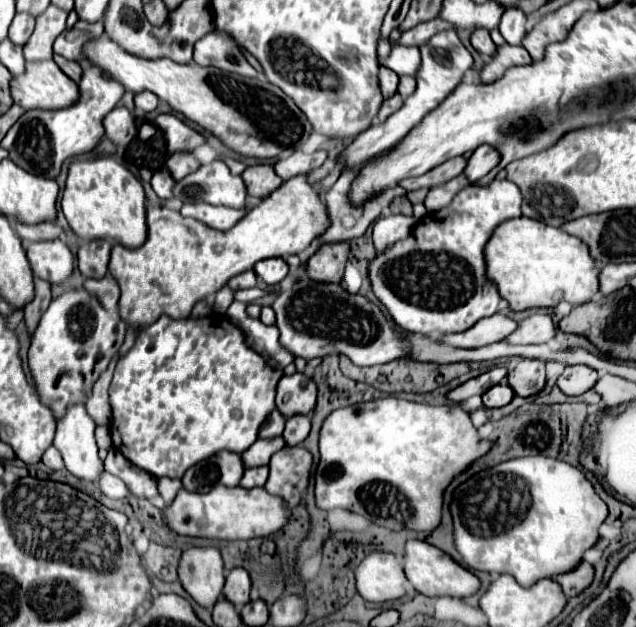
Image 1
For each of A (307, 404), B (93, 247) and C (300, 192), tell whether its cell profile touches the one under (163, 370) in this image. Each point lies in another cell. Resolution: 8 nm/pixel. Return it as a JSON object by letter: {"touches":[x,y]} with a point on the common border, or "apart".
{"A":{"touches":[276,392]},"B":"apart","C":{"touches":[165,315]}}

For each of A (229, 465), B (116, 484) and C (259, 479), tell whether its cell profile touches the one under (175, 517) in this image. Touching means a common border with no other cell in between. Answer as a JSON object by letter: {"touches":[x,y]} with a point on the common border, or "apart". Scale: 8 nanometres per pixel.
{"A":{"touches":[209,488]},"B":"apart","C":{"touches":[250,487]}}

